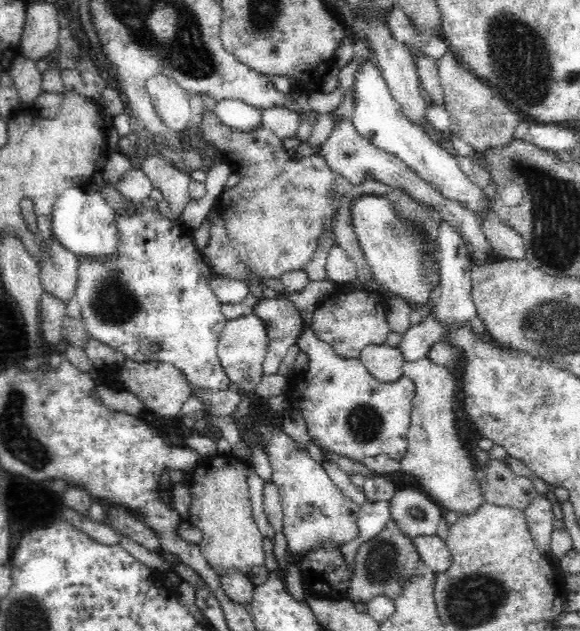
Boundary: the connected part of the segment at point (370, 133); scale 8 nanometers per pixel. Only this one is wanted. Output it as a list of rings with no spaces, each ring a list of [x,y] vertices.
[[[362,52],[362,56],[364,56],[364,60],[360,62],[360,68],[356,72],[356,80],[354,80],[354,86],[352,86],[352,92],[354,92],[352,124],[354,124],[356,132],[360,136],[364,136],[366,140],[370,140],[372,144],[376,144],[378,148],[382,148],[384,152],[390,152],[390,154],[398,156],[400,160],[404,160],[414,172],[418,172],[418,176],[422,180],[432,184],[442,196],[462,204],[470,212],[476,212],[476,214],[490,212],[492,216],[498,218],[494,202],[486,196],[484,188],[474,184],[462,172],[456,156],[448,154],[446,148],[438,146],[434,140],[428,138],[424,128],[416,126],[416,122],[410,122],[404,116],[402,106],[396,102],[396,98],[392,96],[386,80],[380,76],[380,70],[378,70],[372,54],[370,52]]]

